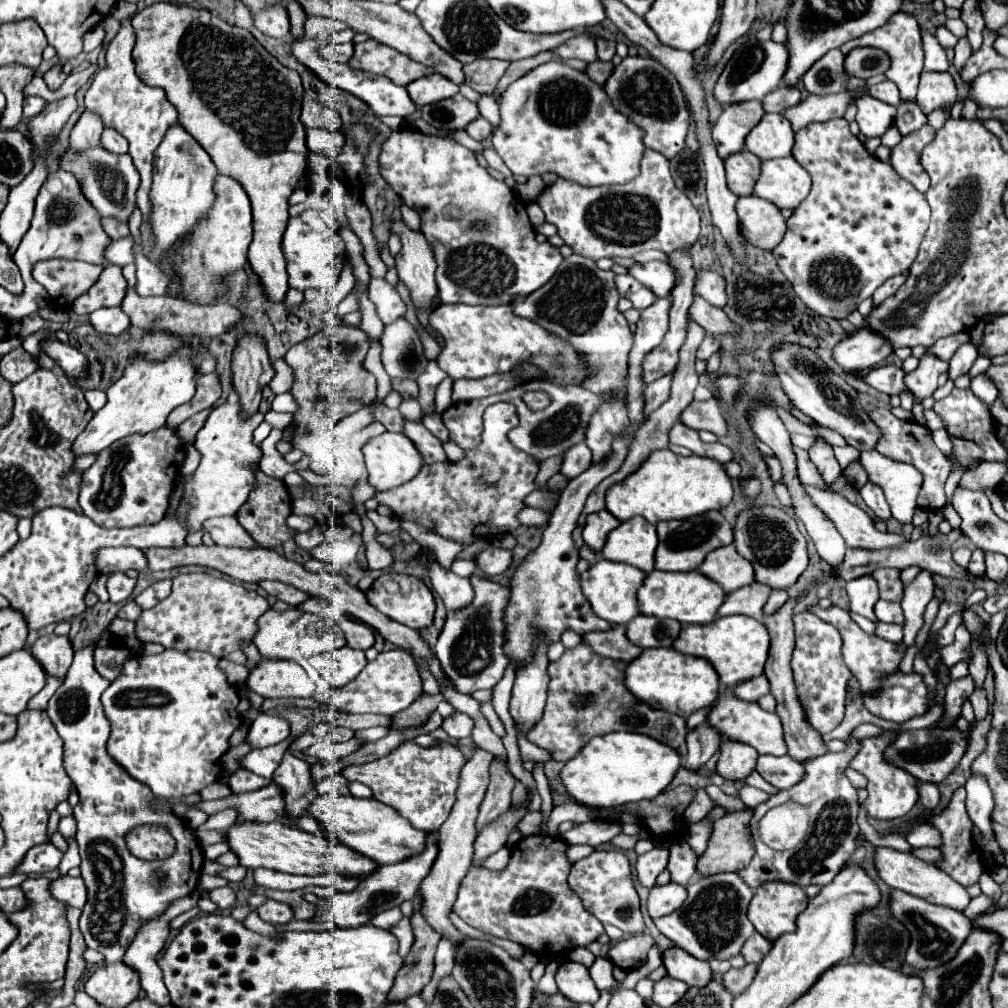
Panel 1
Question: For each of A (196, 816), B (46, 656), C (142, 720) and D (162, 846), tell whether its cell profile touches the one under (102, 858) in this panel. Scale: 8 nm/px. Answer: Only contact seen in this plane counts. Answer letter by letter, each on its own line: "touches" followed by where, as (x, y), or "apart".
A: touches (191, 826)
B: touches (68, 666)
C: touches (109, 753)
D: touches (151, 859)

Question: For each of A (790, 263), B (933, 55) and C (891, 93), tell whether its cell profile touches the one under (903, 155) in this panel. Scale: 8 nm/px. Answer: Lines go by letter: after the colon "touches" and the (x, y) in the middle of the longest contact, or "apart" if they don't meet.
A: touches (905, 179)
B: apart
C: apart

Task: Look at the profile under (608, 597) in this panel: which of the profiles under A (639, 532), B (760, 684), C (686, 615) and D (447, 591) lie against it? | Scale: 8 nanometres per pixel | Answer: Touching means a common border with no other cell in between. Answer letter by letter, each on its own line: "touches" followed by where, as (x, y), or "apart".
A: touches (624, 563)
B: apart
C: touches (636, 594)
D: apart

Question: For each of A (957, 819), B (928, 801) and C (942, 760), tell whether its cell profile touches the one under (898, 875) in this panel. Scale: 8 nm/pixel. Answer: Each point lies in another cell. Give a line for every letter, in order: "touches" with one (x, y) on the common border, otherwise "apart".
A: touches (951, 877)
B: apart
C: apart

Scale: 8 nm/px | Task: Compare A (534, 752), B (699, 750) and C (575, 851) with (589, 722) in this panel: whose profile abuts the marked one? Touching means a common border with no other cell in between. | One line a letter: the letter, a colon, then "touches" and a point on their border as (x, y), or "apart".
A: touches (540, 746)
B: touches (685, 744)
C: apart

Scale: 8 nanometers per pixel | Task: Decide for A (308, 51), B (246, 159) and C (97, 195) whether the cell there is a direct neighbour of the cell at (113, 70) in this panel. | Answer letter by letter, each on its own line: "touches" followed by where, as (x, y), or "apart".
A: apart
B: touches (146, 82)
C: touches (139, 176)

